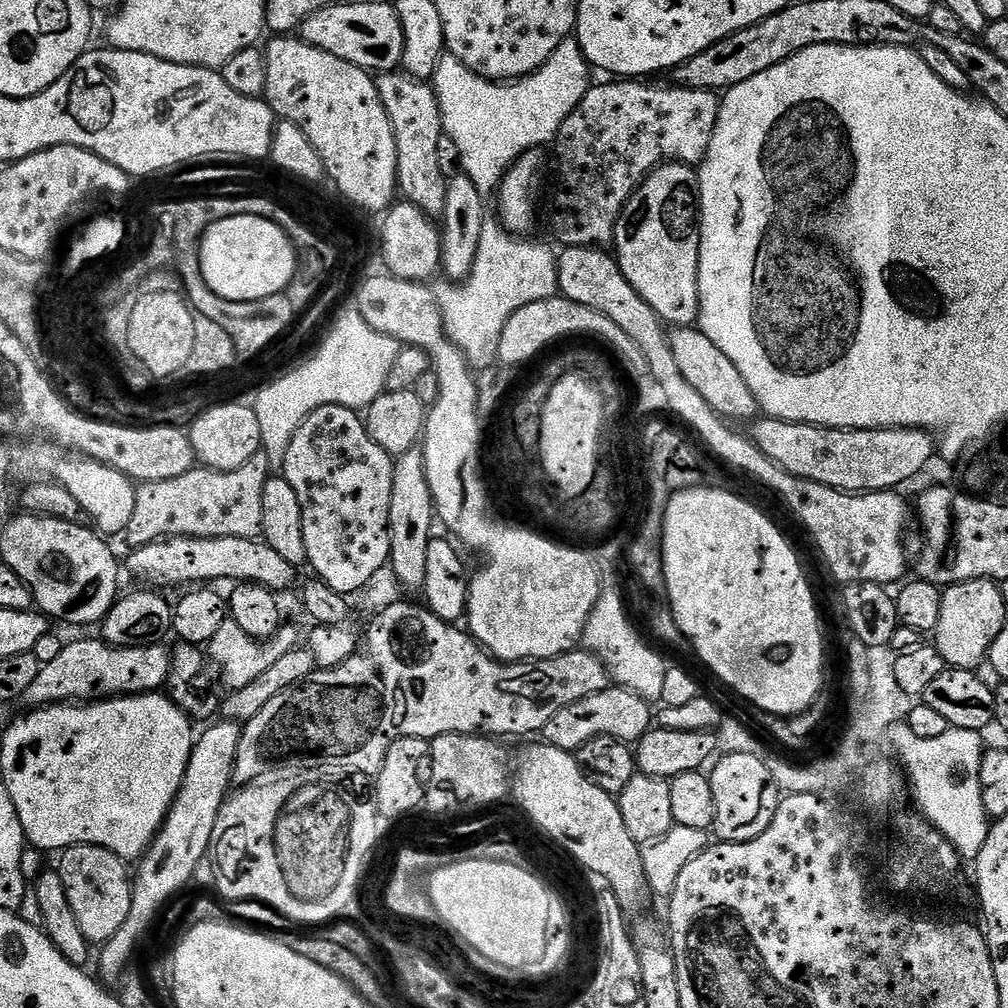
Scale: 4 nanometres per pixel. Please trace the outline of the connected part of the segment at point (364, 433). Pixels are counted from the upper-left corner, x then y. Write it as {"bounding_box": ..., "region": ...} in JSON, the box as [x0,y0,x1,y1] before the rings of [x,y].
{"bounding_box":[282,404,393,594],"region":[[[327,404],[311,412],[290,438],[282,475],[290,482],[294,494],[298,494],[298,506],[302,506],[302,538],[306,542],[308,564],[316,571],[313,573],[336,592],[351,594],[362,589],[372,575],[389,563],[393,456],[370,438],[368,425],[357,409]]]}

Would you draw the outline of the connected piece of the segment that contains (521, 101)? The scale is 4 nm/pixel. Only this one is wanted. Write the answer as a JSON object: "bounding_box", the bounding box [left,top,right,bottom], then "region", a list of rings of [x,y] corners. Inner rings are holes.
{"bounding_box":[434,38,590,197],"region":[[[574,38],[564,40],[562,46],[558,46],[558,50],[550,54],[550,58],[539,70],[523,76],[521,80],[488,80],[462,66],[458,58],[445,54],[440,59],[436,67],[434,87],[442,114],[444,135],[454,138],[454,146],[458,146],[460,155],[460,172],[468,176],[474,186],[478,186],[484,197],[491,197],[491,192],[493,195],[499,189],[504,175],[522,154],[532,148],[543,149],[544,144],[551,145],[555,141],[562,122],[566,122],[568,115],[580,105],[582,98],[588,93],[588,72],[590,73],[589,62],[580,49],[580,43]]]}

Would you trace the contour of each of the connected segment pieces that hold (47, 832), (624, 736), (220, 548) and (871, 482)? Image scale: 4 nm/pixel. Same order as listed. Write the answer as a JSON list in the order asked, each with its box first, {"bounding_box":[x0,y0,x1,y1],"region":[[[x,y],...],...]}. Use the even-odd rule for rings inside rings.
[{"bounding_box":[4,691,194,862],"region":[[[163,691],[141,692],[139,696],[114,696],[91,702],[61,702],[47,706],[36,706],[25,716],[20,716],[4,732],[4,740],[8,744],[44,744],[44,752],[24,752],[20,756],[20,764],[12,764],[8,772],[12,775],[10,787],[14,806],[18,810],[18,818],[24,822],[24,838],[31,847],[39,848],[45,854],[59,853],[75,844],[97,844],[114,854],[118,854],[125,862],[139,861],[144,851],[152,845],[153,838],[164,825],[168,811],[172,808],[174,798],[186,778],[186,766],[190,762],[194,743],[193,721]]]},{"bounding_box":[542,686,654,753],"region":[[[610,686],[598,694],[590,694],[590,698],[582,698],[570,706],[562,706],[550,722],[546,722],[542,733],[545,744],[558,746],[558,750],[576,753],[590,738],[609,736],[618,738],[624,744],[635,745],[654,724],[654,708],[649,701],[628,688]]]},{"bounding_box":[126,536,297,594],"region":[[[170,536],[162,540],[155,540],[150,542],[146,546],[141,548],[132,548],[131,551],[127,553],[126,559],[126,572],[133,576],[136,580],[145,580],[145,585],[148,586],[160,586],[156,584],[188,584],[184,586],[200,586],[205,582],[216,582],[212,580],[232,580],[231,582],[243,582],[246,584],[261,584],[267,588],[272,589],[273,592],[280,594],[283,593],[283,588],[288,588],[296,580],[297,569],[290,562],[286,562],[286,558],[281,558],[276,551],[274,551],[274,546],[265,544],[263,539],[257,538],[254,540],[247,540],[246,538],[194,538],[193,536]]]},{"bounding_box":[750,418,938,492],"region":[[[771,418],[757,419],[751,425],[751,428],[750,439],[759,446],[762,454],[766,454],[766,458],[770,458],[779,468],[803,480],[818,482],[822,486],[836,488],[839,492],[886,492],[899,489],[901,487],[899,484],[904,484],[907,480],[914,479],[931,462],[932,455],[935,457],[938,452],[938,444],[933,433],[925,432],[922,428],[820,428],[817,424],[795,424],[789,420],[774,420]]]}]

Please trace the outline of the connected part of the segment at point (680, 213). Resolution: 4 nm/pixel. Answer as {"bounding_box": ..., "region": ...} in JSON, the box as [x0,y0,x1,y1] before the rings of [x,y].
{"bounding_box":[614,164,700,328],"region":[[[661,164],[638,185],[616,223],[614,255],[626,282],[638,290],[665,325],[677,328],[695,325],[700,318],[699,199],[700,177],[693,165]]]}

